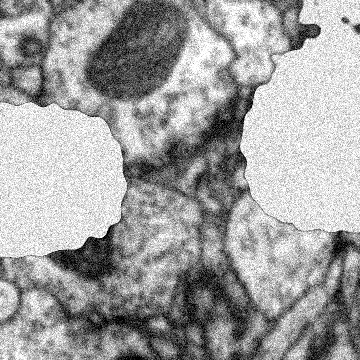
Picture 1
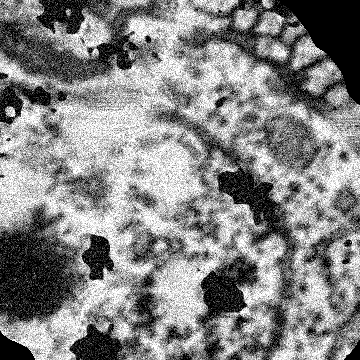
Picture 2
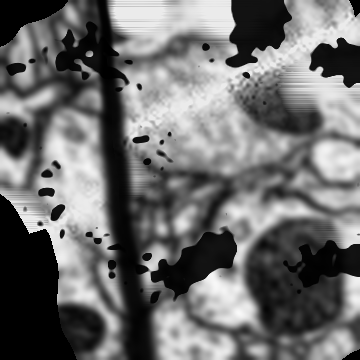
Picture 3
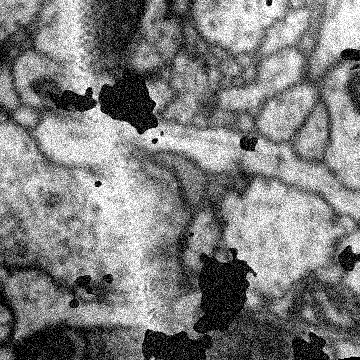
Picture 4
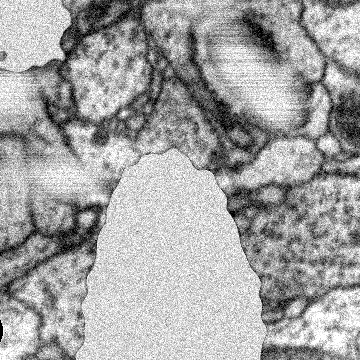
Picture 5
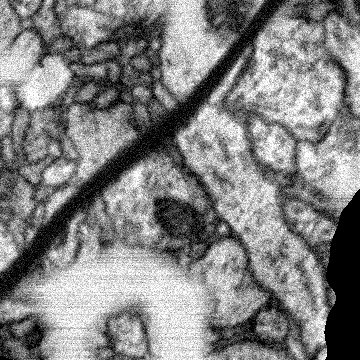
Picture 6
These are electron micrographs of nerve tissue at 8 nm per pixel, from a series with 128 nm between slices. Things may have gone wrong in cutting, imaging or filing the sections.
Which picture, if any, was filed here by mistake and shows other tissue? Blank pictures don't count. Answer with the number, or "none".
2

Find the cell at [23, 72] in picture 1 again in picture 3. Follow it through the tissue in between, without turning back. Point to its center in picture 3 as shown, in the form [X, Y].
[335, 197]

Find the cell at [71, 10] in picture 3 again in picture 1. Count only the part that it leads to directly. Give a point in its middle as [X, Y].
[166, 349]

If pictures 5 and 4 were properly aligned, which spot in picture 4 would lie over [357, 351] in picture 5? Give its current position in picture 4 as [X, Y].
[14, 333]

